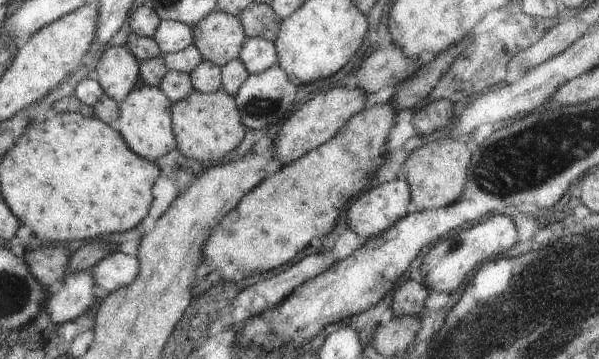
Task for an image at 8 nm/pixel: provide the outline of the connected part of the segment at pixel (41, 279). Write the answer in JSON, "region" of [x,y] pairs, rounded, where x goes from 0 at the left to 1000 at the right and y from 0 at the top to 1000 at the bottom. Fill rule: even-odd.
{"region":[[[77,688],[67,694],[42,691],[37,721],[70,802],[80,799],[93,783],[104,783],[110,766],[110,738],[117,721],[117,702],[109,688]]]}

